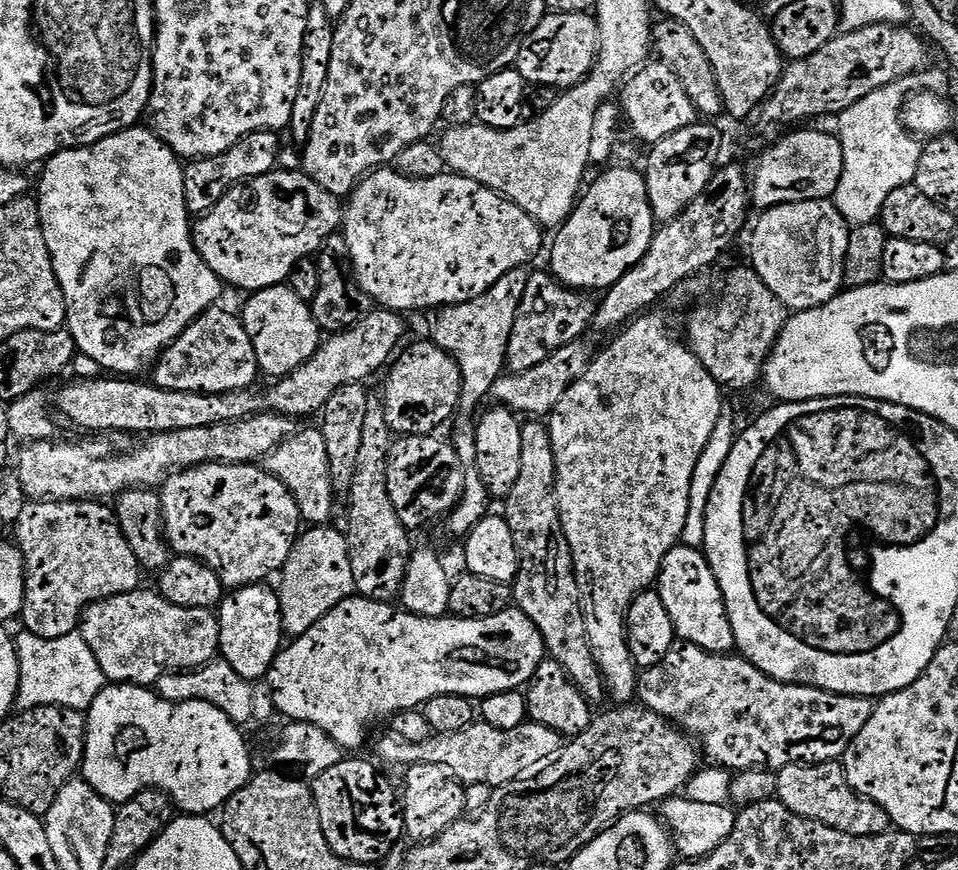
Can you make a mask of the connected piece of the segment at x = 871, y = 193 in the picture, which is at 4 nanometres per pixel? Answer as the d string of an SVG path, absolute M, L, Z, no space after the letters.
M900 82L882 86L839 113L842 174L834 189L834 199L849 225L873 223L884 209L886 198L890 198L898 186L917 179L922 144L904 120L904 86Z

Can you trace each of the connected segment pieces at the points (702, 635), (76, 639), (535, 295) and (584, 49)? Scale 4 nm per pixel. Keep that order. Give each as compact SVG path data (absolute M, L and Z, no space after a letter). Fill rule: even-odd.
M688 542L677 543L662 558L658 591L677 633L712 652L725 653L733 647L732 627L724 605L724 595L707 555ZM660 584L660 585L659 585ZM729 647L729 648L728 648Z
M32 632L15 635L16 657L20 673L19 693L38 704L49 703L56 694L72 689L88 674L99 669L100 663L78 632L44 638Z
M551 271L532 272L526 282L524 297L520 300L518 314L514 318L514 328L510 330L508 360L524 360L527 356L547 354L564 344L572 344L581 339L590 328L590 308L584 305L583 295L563 285Z
M549 11L523 33L518 44L520 57L514 64L525 81L575 86L595 68L596 57L600 54L600 28L595 15L586 11Z

